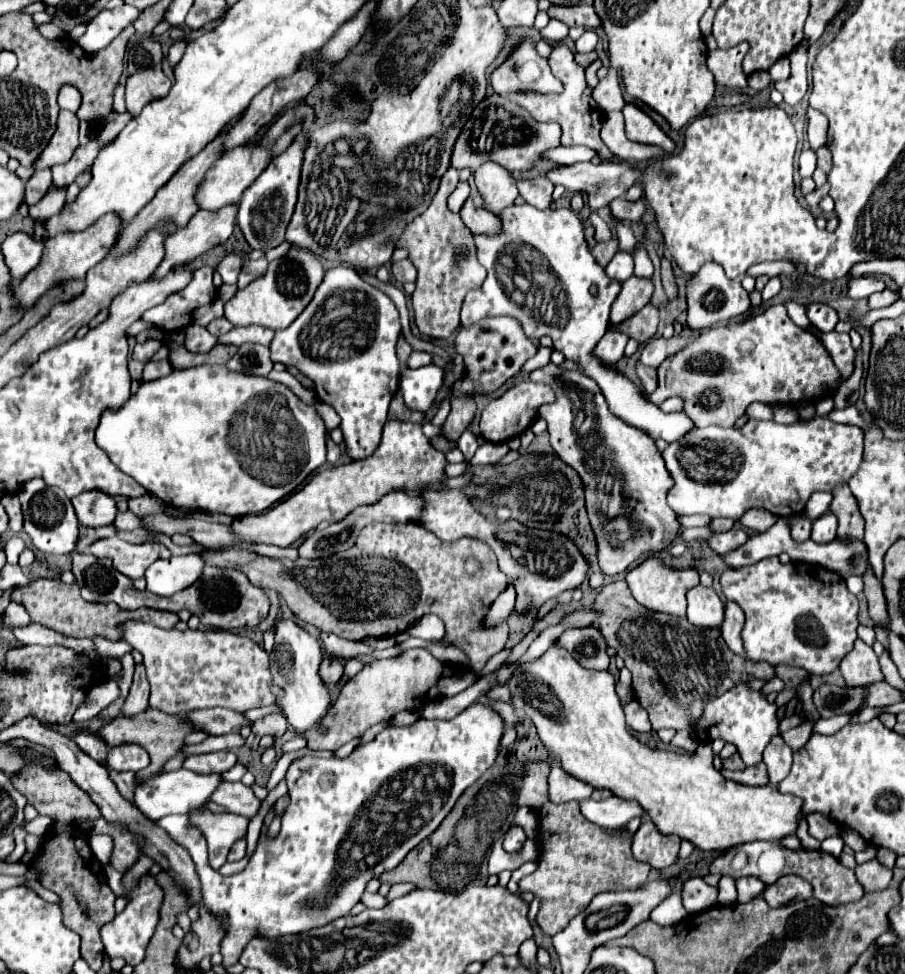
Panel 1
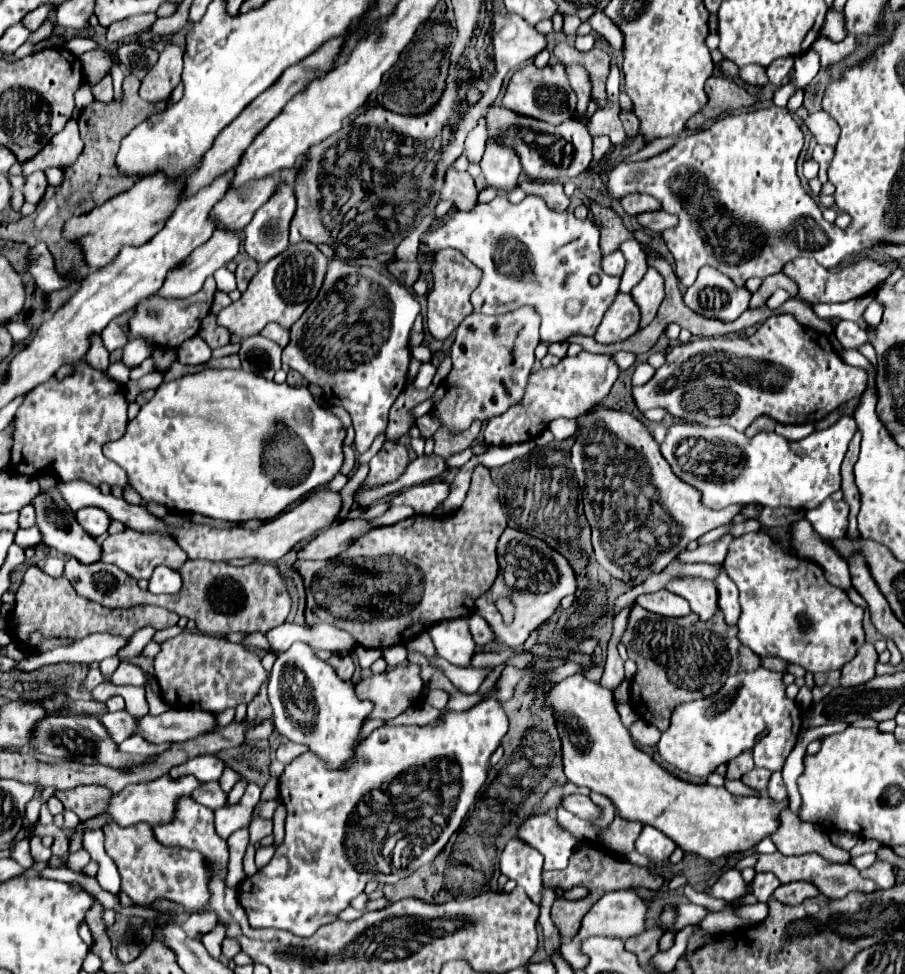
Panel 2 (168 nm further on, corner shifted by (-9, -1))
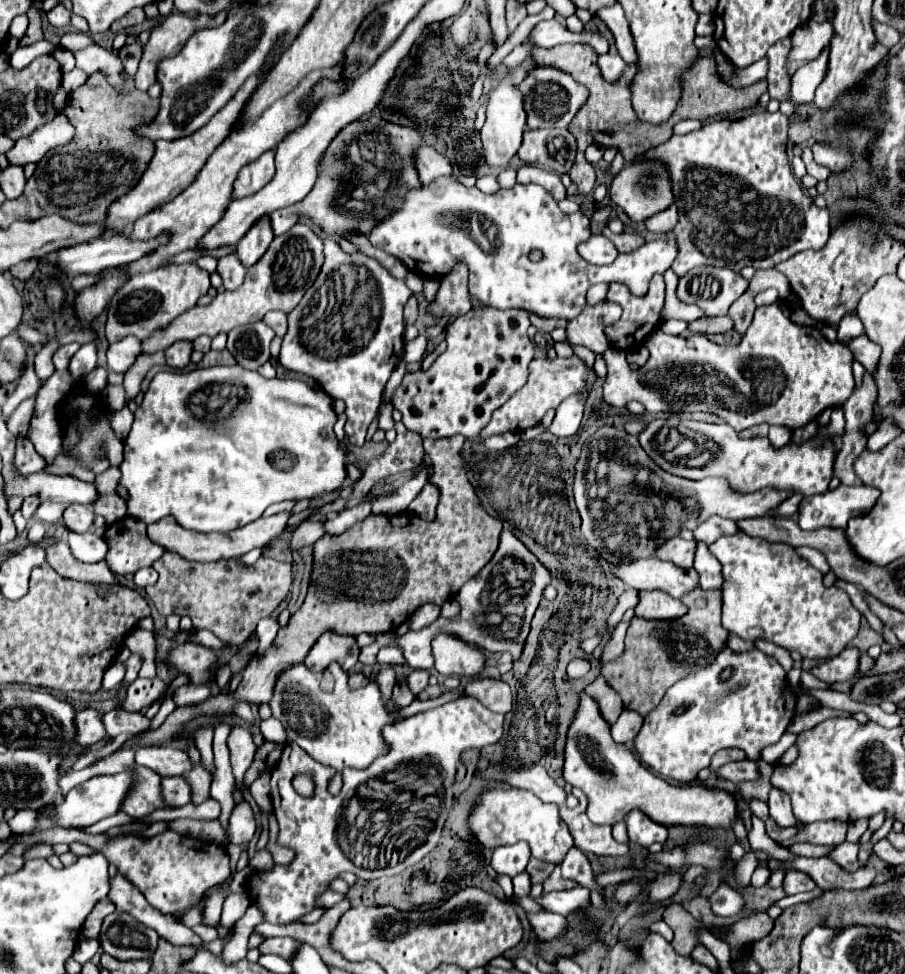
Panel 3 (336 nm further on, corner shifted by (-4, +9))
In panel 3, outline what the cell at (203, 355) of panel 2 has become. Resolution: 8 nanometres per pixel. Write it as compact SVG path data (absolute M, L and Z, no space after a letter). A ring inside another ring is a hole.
M175 342L173 346L169 346L165 350L167 366L171 366L171 368L185 368L189 364L191 352L193 352L191 342Z

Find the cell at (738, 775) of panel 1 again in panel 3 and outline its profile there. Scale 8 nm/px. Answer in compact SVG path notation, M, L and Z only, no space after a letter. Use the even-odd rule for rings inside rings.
M739 760L739 762L729 762L727 766L721 766L719 772L717 772L719 778L723 780L729 780L733 784L739 784L743 780L755 780L759 778L759 770L757 770L757 764L751 762L751 760Z

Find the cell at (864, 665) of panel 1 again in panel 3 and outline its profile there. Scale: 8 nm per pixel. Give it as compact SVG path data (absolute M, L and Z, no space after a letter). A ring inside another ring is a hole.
M845 648L839 656L829 658L817 666L813 666L809 672L823 680L825 684L835 684L835 682L847 682L853 680L855 672L859 668L859 650L857 648Z

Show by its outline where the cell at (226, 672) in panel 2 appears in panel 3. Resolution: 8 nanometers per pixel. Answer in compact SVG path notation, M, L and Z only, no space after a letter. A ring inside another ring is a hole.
M185 642L185 644L177 646L177 648L173 648L167 658L169 658L169 664L173 668L177 668L179 672L183 672L183 674L187 674L191 678L191 684L207 684L209 676L213 676L213 672L209 672L209 668L215 664L215 652L211 648L207 648L207 646Z

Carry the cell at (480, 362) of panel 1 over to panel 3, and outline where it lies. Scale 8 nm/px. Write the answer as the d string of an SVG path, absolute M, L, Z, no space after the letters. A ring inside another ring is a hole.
M481 308L469 310L467 314L455 318L445 334L447 348L445 352L431 364L429 370L407 372L401 386L393 392L391 404L401 412L401 422L409 432L419 434L421 438L447 438L453 434L461 434L467 440L475 440L483 426L489 422L491 414L503 406L525 382L527 382L527 366L533 360L535 344L527 336L527 328L531 326L525 310L497 310L497 308Z

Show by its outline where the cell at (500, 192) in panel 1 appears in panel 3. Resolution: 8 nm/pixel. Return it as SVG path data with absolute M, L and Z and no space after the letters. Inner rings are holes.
M521 66L511 68L509 74L489 94L487 120L485 120L485 126L481 128L481 140L483 140L485 158L491 166L507 166L521 146L521 136L525 130L525 110L523 110L523 94L519 92L517 86L519 82L523 82L525 76L527 76L527 70L523 70Z

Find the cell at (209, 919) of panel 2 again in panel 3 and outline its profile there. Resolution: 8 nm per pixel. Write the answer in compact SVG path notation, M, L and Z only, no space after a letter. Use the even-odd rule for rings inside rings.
M231 894L225 904L223 904L223 914L221 914L221 922L218 923L216 928L233 926L239 916L245 914L247 906L251 904L249 894Z

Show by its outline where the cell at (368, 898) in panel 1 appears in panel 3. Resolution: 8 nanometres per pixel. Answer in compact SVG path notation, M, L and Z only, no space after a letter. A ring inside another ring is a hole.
M325 890L325 892L315 900L315 906L317 906L317 908L331 908L331 906L337 904L341 898L343 898L343 894L337 894L337 892L333 892L333 890Z

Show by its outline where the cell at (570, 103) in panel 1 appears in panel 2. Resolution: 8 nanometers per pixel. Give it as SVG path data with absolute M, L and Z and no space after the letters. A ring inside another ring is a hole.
M580 64L566 66L566 76L568 76L568 82L570 82L572 90L576 92L576 98L578 98L574 116L580 118L580 116L586 114L586 108L592 100L592 82L590 82L590 76L588 76L586 68L580 66Z

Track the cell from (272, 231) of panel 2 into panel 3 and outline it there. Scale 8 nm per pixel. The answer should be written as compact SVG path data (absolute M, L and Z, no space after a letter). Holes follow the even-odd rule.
M263 218L241 238L241 242L237 244L235 256L243 262L243 266L249 268L267 252L271 240L273 240L273 234L269 226L269 218Z

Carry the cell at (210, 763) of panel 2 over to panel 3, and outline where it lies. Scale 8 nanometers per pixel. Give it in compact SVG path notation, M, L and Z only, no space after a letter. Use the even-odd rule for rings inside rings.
M155 744L135 750L135 764L155 770L159 776L181 776L191 770L191 762L185 750Z

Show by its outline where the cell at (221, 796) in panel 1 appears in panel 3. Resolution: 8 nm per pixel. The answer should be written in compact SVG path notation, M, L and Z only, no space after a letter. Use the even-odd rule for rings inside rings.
M181 776L163 778L161 790L163 790L163 802L167 802L167 806L171 808L185 806L191 802L191 788Z

